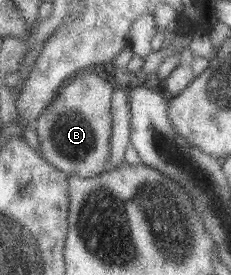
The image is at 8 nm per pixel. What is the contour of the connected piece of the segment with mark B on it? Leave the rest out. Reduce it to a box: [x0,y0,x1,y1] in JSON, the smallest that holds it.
[35,71,115,177]

